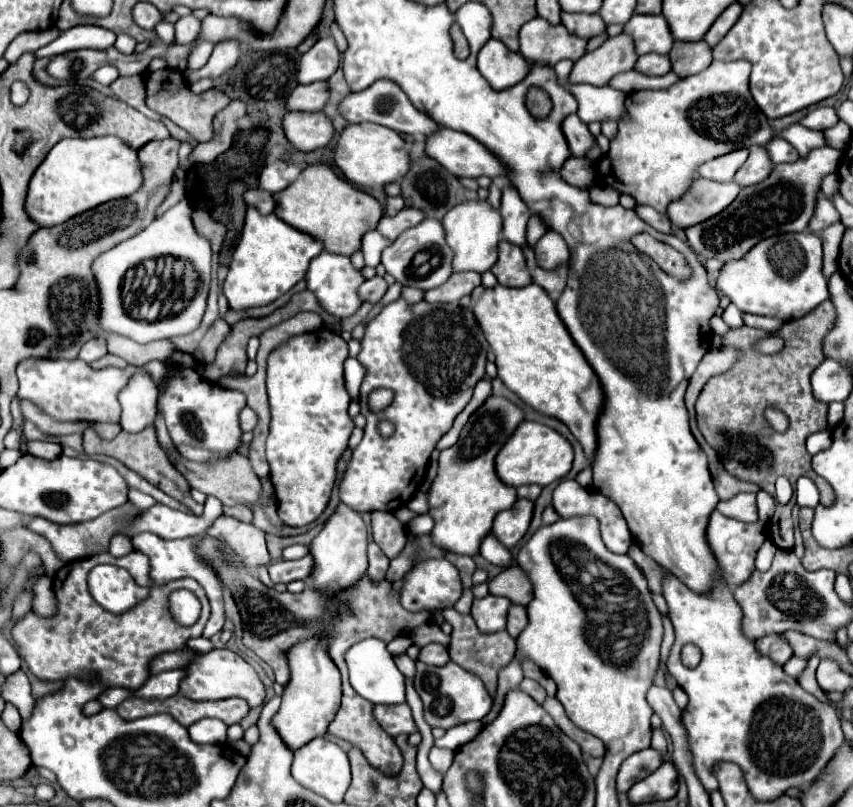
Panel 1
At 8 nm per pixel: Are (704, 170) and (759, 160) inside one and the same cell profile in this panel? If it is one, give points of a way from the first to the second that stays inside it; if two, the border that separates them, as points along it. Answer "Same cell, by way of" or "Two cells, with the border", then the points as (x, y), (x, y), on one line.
Two cells, with the border (733, 181), (736, 172), (742, 167), (742, 164), (744, 164), (744, 162), (747, 160), (747, 157), (749, 156), (749, 149)

